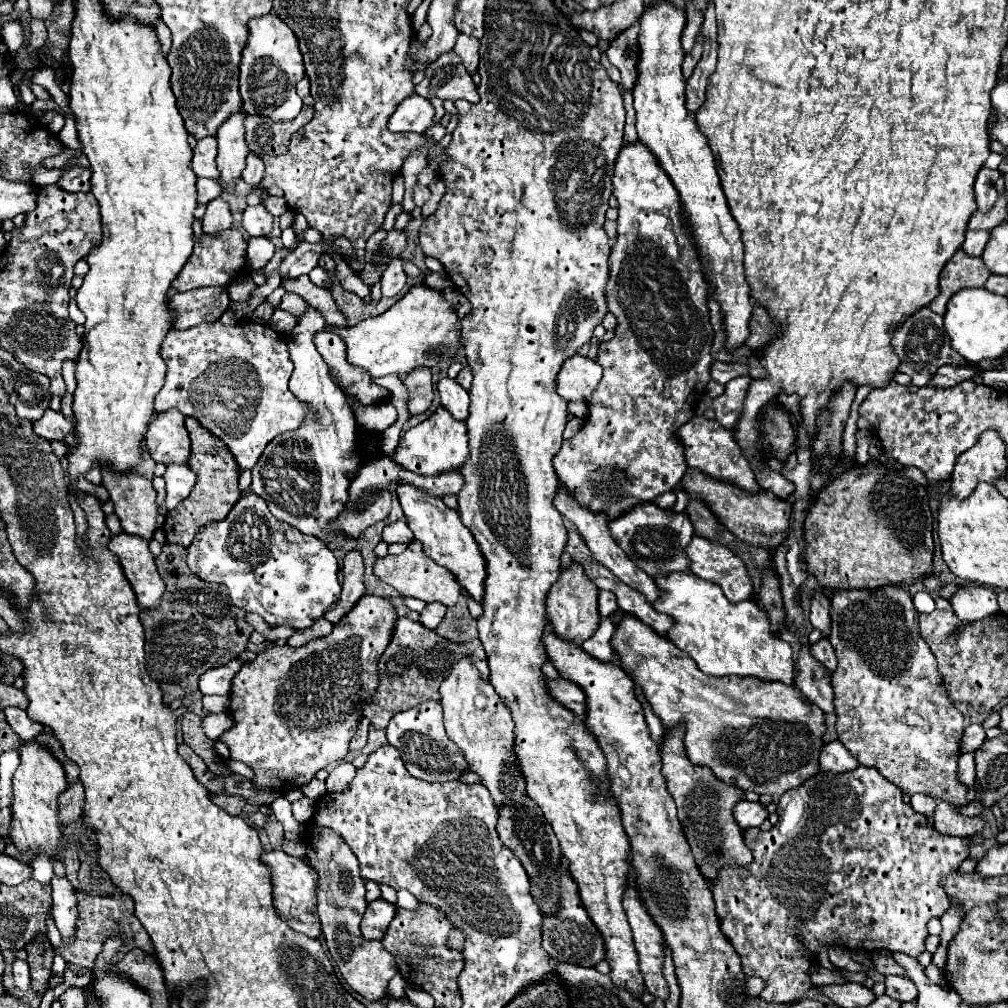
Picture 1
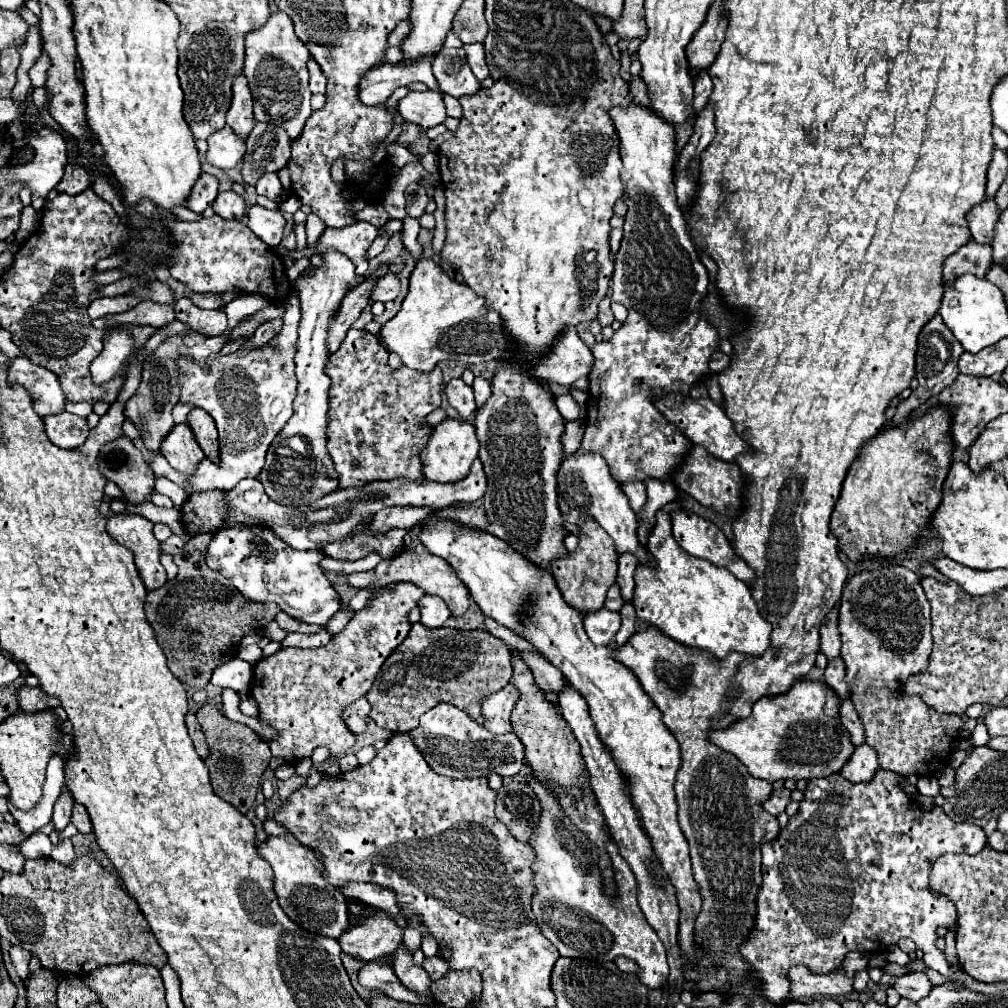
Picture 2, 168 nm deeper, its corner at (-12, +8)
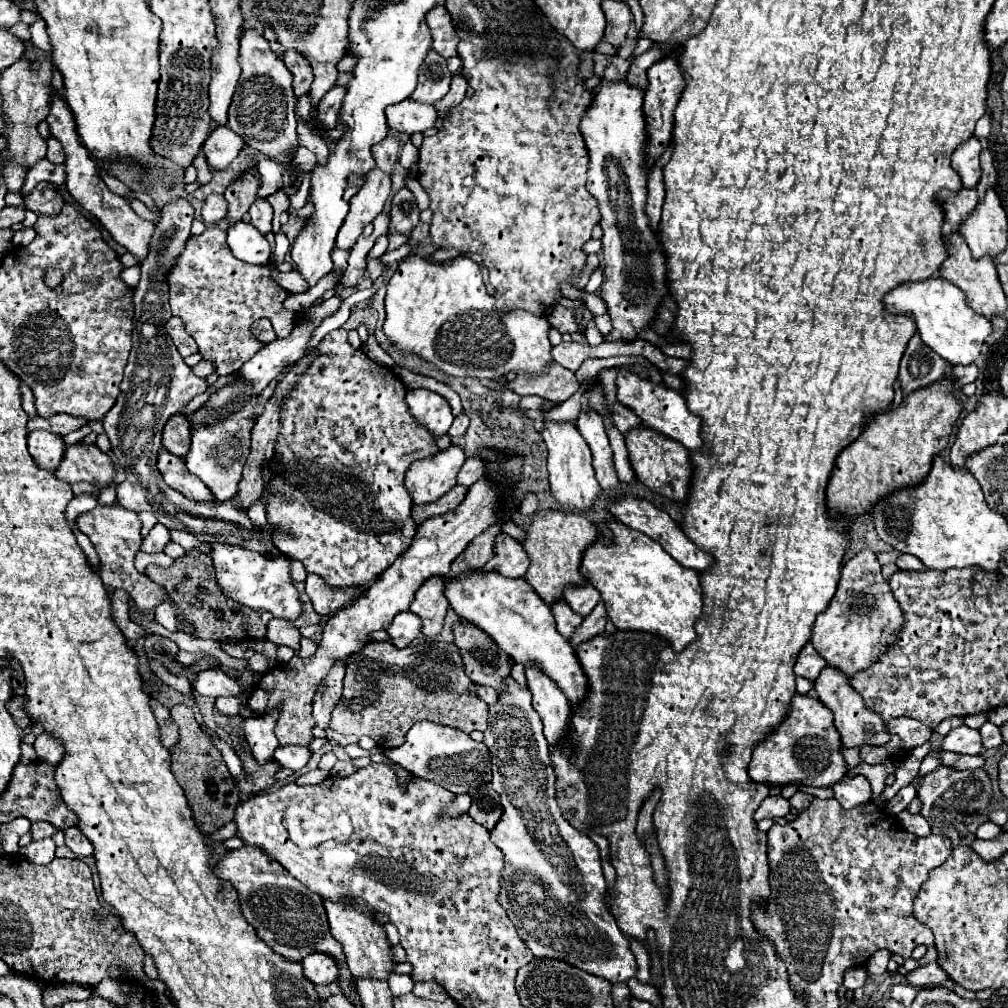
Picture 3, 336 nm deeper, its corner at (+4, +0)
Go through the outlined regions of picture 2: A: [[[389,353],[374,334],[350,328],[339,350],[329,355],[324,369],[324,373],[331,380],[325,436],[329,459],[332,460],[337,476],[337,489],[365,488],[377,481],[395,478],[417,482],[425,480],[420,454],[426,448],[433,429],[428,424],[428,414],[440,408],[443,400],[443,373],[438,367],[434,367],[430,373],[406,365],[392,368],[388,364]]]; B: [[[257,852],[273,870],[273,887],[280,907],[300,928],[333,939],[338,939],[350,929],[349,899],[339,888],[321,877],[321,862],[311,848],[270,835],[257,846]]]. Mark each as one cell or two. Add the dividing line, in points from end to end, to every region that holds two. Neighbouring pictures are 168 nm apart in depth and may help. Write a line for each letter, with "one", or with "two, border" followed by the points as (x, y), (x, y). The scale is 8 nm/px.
A: one
B: one

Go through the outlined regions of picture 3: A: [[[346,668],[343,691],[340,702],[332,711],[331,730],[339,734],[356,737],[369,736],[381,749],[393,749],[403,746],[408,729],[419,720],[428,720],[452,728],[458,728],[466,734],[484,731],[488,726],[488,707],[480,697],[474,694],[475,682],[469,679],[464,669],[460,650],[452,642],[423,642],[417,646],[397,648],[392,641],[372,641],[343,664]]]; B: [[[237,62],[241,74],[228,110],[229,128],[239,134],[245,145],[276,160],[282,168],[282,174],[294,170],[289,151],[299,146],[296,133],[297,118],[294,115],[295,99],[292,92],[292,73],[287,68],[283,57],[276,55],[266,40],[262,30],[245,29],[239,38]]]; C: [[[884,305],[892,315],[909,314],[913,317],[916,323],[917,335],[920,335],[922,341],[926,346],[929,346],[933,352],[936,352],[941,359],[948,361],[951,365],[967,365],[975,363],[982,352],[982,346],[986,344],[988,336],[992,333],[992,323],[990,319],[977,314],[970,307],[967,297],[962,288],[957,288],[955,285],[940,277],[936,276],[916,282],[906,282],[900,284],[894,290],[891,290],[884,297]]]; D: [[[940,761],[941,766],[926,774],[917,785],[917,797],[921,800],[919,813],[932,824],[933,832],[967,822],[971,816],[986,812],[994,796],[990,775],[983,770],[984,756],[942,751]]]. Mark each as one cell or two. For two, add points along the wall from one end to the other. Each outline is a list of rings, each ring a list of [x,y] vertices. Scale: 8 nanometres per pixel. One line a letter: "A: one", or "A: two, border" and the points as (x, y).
A: one
B: one
C: one
D: two, border (941, 765), (944, 764), (958, 769), (982, 768)

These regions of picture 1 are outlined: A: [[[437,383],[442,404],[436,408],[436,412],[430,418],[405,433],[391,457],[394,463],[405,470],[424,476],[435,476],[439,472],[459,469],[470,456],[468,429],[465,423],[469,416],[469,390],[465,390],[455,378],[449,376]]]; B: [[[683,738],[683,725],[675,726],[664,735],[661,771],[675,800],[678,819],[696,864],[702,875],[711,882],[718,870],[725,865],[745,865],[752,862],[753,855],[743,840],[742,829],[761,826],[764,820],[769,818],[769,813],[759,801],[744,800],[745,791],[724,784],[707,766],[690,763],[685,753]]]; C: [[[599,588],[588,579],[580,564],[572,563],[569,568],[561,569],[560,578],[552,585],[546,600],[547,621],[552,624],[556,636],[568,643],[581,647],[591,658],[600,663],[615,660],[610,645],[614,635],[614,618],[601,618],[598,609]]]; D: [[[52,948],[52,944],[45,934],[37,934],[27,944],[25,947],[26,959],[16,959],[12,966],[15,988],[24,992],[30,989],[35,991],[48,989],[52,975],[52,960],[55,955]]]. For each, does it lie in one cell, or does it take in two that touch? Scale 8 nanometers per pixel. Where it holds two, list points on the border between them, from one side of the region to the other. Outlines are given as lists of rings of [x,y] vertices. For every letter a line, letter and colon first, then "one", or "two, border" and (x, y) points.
A: two, border (440, 405), (454, 417), (464, 421)
B: two, border (743, 799), (732, 808), (732, 818), (741, 829)
C: two, border (601, 618), (596, 629), (581, 646)
D: two, border (24, 959), (27, 961), (29, 968), (31, 988)

